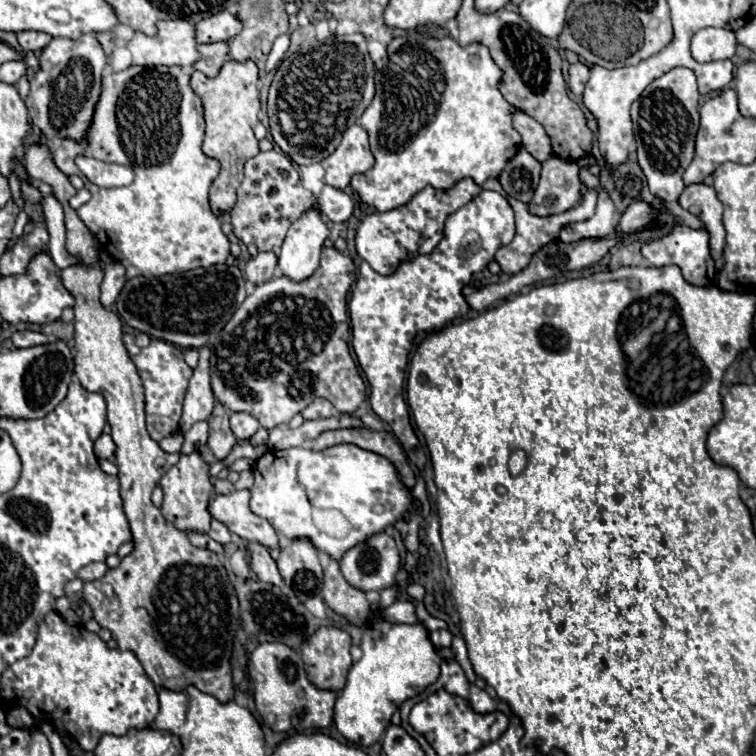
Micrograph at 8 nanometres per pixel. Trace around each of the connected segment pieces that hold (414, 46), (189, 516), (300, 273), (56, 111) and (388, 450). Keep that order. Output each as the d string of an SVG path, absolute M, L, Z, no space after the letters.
M414 29L394 37L388 45L388 57L376 73L376 97L358 121L370 135L376 163L368 173L352 177L350 187L364 203L376 207L376 211L390 211L406 205L428 185L434 189L448 189L462 177L472 177L478 185L486 179L496 179L520 147L520 135L512 127L512 113L520 109L504 101L498 89L500 77L502 69L480 43L462 47L450 35L430 37Z
M202 451L180 455L180 461L160 479L160 487L164 491L164 503L160 509L170 523L174 523L180 531L196 529L206 533L210 529L212 517L208 513L208 501L214 493L214 487L210 483L210 465L204 461Z
M310 207L296 219L282 243L278 265L284 275L294 281L308 279L320 261L320 251L328 237L328 223L320 209Z
M82 33L78 39L54 37L50 45L44 47L40 53L40 71L34 73L30 95L26 99L30 119L40 127L44 137L84 137L100 95L100 75L104 67L106 55L94 33Z
M366 427L324 431L320 437L316 437L312 441L312 449L314 451L322 451L322 449L328 449L328 447L340 445L340 443L352 443L352 445L358 445L358 447L362 447L366 451L372 451L372 453L378 453L378 455L386 457L398 469L400 481L402 481L402 485L406 489L412 489L416 485L414 471L410 469L408 459L406 459L400 443L396 441L396 437L392 433L374 431L374 429L366 429Z

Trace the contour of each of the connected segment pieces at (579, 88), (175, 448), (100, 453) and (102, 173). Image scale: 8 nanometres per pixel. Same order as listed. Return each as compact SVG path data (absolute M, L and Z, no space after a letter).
M574 63L570 65L570 81L568 81L568 87L574 95L582 95L584 93L584 87L588 83L588 67L584 63Z
M176 431L176 433L172 433L168 439L164 439L160 445L166 449L166 451L170 451L170 453L180 453L182 451L182 443L184 443L184 435L180 433L180 431Z
M100 435L98 441L94 443L94 453L98 459L110 459L114 453L114 443L110 435Z
M76 157L78 169L100 187L124 187L134 181L134 173L122 165L110 165L92 157Z

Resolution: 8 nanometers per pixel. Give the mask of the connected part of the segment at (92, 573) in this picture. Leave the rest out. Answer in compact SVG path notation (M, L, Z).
M92 563L92 565L86 565L78 571L78 577L82 581L94 581L94 579L100 579L104 573L106 573L106 563Z

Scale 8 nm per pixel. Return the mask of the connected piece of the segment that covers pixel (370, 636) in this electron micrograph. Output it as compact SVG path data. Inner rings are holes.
M376 619L366 627L360 649L362 659L350 667L346 685L336 699L334 723L350 743L368 747L380 739L394 711L406 699L418 695L438 679L440 657L424 625L392 625L384 619Z

